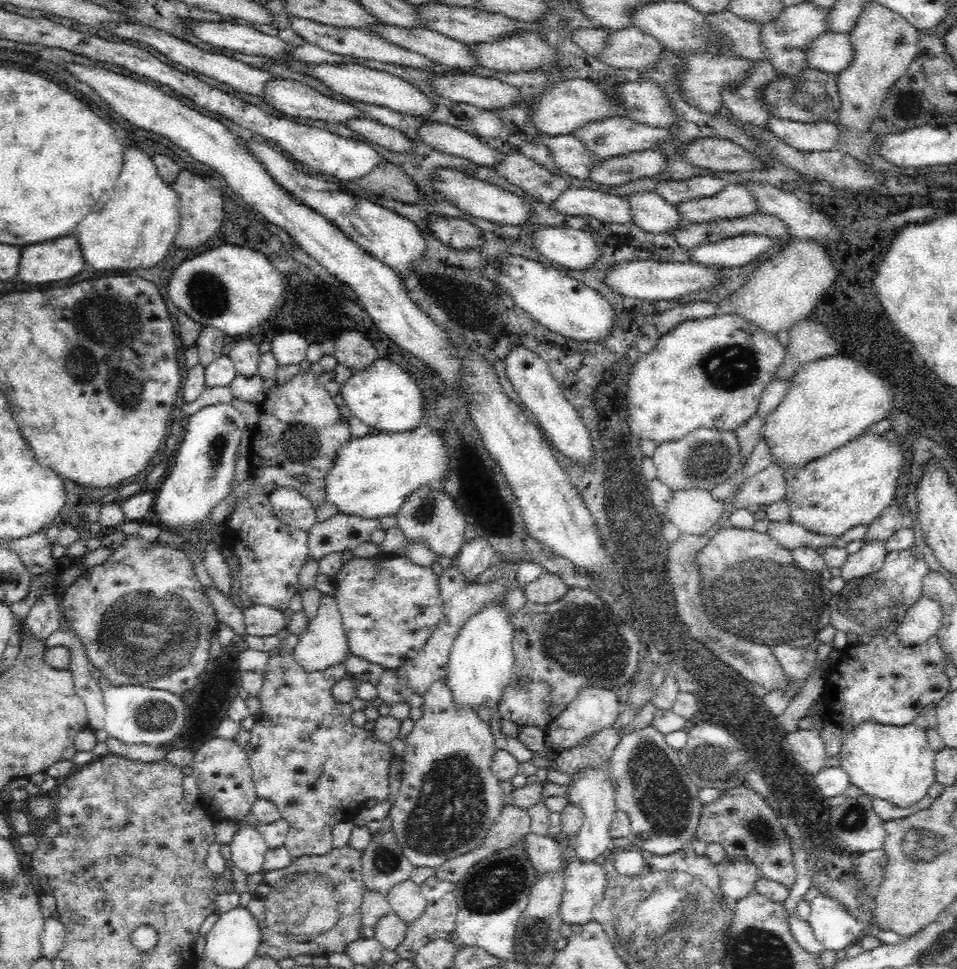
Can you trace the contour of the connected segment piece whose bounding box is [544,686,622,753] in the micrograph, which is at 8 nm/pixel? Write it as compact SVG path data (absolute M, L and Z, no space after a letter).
M582 687L574 700L558 714L545 729L544 742L549 749L560 753L576 744L582 738L590 738L601 730L610 727L618 718L622 704L618 701L615 690L604 690L596 687Z

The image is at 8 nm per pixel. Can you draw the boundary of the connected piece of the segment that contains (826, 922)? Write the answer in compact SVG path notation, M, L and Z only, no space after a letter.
M820 892L811 900L811 913L809 923L816 935L816 940L820 942L825 950L842 950L850 944L856 943L856 938L863 930L863 923L859 921L841 902L833 896L828 896Z

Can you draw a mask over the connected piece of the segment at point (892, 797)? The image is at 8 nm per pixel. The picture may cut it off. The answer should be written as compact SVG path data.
M864 721L842 735L839 751L841 767L848 773L851 784L862 788L871 798L875 796L889 801L897 808L915 806L937 781L934 751L930 748L925 730L915 722L896 726Z

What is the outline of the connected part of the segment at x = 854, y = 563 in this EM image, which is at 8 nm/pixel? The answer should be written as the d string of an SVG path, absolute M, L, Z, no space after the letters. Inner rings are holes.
M888 541L865 542L859 552L848 555L846 562L840 568L842 578L849 581L878 572L884 566L886 556L889 554L886 544Z

